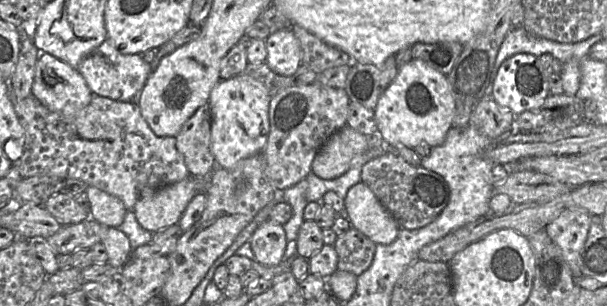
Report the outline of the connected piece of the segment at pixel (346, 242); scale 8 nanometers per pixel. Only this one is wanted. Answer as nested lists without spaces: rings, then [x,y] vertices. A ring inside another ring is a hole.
[[[355,228],[337,237],[333,244],[337,257],[337,270],[348,271],[356,276],[372,263],[376,244]]]

